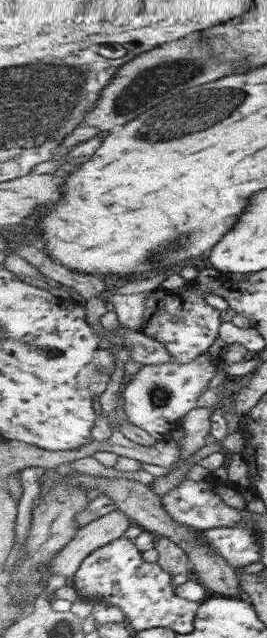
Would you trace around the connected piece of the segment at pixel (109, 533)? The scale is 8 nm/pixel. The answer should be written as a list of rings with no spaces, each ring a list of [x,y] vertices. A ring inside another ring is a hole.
[[[118,508],[79,529],[74,540],[53,556],[51,572],[63,577],[74,576],[92,552],[123,537],[131,526],[129,520],[129,512]]]

